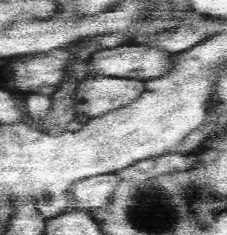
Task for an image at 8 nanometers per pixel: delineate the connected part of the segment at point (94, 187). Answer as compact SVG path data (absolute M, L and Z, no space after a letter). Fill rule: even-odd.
M116 174L90 176L90 178L74 184L72 196L78 200L82 210L86 210L86 208L106 208L106 204L112 202L112 194L114 194L118 184L120 184L120 178Z

